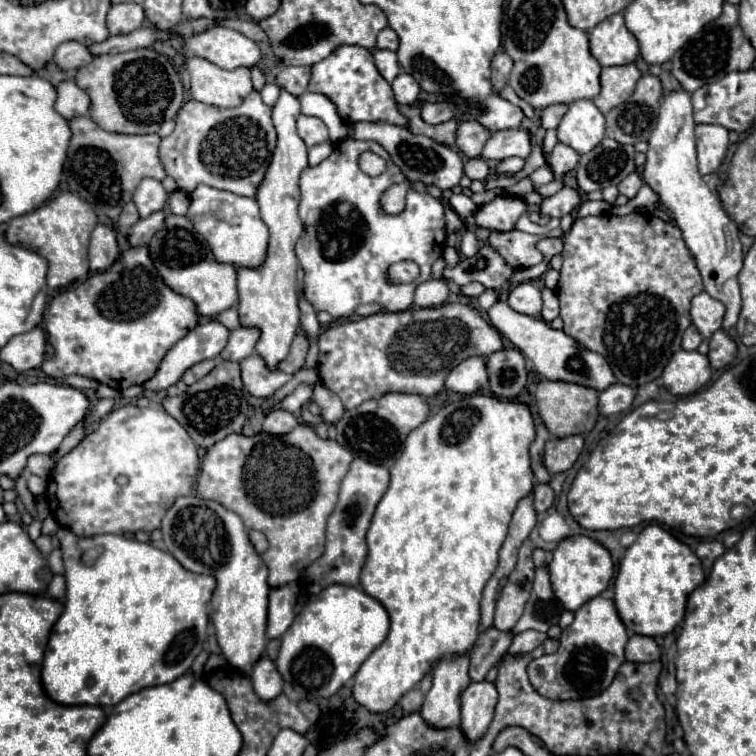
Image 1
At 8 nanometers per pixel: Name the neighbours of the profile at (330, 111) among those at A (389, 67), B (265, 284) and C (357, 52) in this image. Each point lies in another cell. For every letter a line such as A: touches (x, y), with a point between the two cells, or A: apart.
A: apart
B: touches (300, 104)
C: touches (333, 103)

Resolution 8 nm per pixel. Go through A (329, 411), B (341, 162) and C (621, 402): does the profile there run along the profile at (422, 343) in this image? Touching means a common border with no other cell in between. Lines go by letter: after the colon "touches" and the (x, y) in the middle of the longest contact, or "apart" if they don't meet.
A: touches (335, 393)
B: touches (397, 311)
C: apart

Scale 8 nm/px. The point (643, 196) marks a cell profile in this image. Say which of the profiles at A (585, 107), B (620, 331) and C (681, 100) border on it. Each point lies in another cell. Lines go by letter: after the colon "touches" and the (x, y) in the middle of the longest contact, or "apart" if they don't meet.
A: apart
B: touches (623, 214)
C: touches (654, 191)

